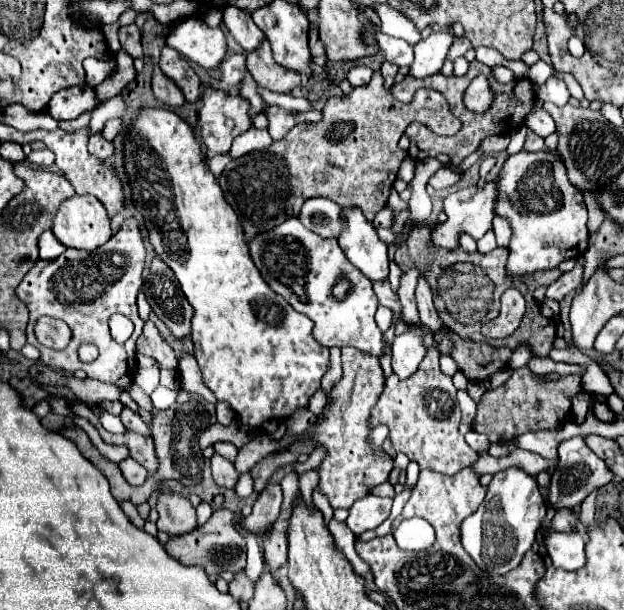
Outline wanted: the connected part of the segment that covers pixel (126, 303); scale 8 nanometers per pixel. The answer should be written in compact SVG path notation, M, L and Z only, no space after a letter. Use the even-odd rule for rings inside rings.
M129 217L123 221L121 229L99 249L93 251L79 251L79 249L67 249L63 255L59 255L53 261L37 261L31 271L23 277L23 281L17 287L17 297L27 305L29 309L29 325L27 325L27 341L35 345L41 351L41 361L49 367L57 367L61 371L73 373L77 369L83 369L89 379L97 379L103 383L117 385L119 389L129 389L133 383L133 377L137 373L137 361L135 361L135 339L141 335L143 321L137 315L137 291L143 285L143 269L145 269L145 257L147 249L141 237L141 223L135 217ZM113 313L127 315L135 331L125 343L117 343L109 333L109 317ZM41 315L49 315L55 319L63 319L71 331L71 343L63 351L55 349L41 349L41 343L37 341L33 333L33 325ZM81 343L95 343L99 347L99 357L85 365L77 357L77 347Z

